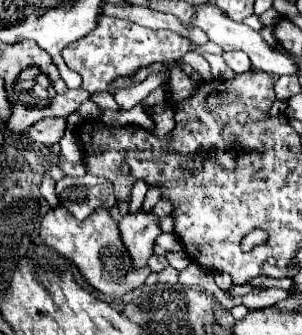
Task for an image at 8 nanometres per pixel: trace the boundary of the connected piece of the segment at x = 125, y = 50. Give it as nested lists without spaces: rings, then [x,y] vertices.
[[[98,16],[94,30],[76,40],[62,50],[62,58],[82,76],[82,88],[90,94],[110,90],[112,82],[118,78],[134,78],[140,68],[148,68],[156,62],[168,64],[182,58],[190,50],[190,40],[172,30],[152,30],[128,20],[118,20],[110,16]]]

